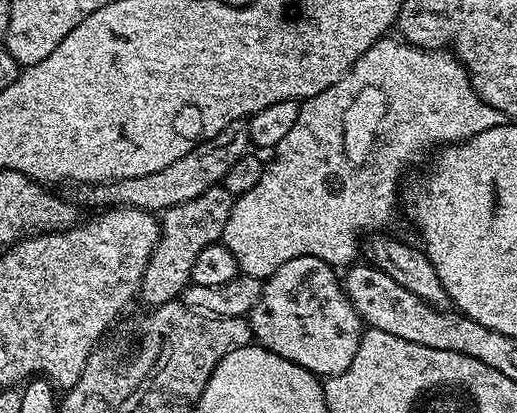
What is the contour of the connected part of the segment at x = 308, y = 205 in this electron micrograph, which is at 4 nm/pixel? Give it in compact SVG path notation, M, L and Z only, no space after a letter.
M384 37L379 42L374 43L370 49L364 55L358 59L352 67L346 71L341 77L341 81L337 81L333 85L329 85L329 89L325 89L321 93L317 93L312 99L305 99L299 103L299 112L297 113L297 123L293 125L293 129L289 129L289 133L285 133L285 137L281 137L281 141L273 149L275 155L270 160L266 160L263 172L261 173L261 181L257 181L257 185L253 185L253 189L249 189L249 193L238 196L231 204L231 212L229 213L229 221L225 221L225 229L223 230L223 238L221 243L224 247L227 247L229 253L236 259L236 265L238 270L242 274L248 275L249 277L257 277L258 279L266 280L276 271L281 265L285 265L285 261L293 261L293 257L321 257L321 261L330 263L332 265L343 263L342 265L351 265L356 262L357 252L361 247L361 238L359 234L362 231L366 233L379 233L384 230L386 223L390 221L395 215L395 202L399 199L399 178L403 175L403 170L406 169L410 163L415 163L427 150L430 152L432 149L438 149L449 143L464 143L469 137L475 137L477 133L485 133L485 129L493 129L498 123L501 122L501 116L497 109L493 109L493 105L489 105L481 99L479 94L473 89L471 84L471 76L467 74L467 68L463 66L462 62L450 50L447 49L428 49L426 47L414 47L409 42L400 41L398 38L391 39L392 37Z

